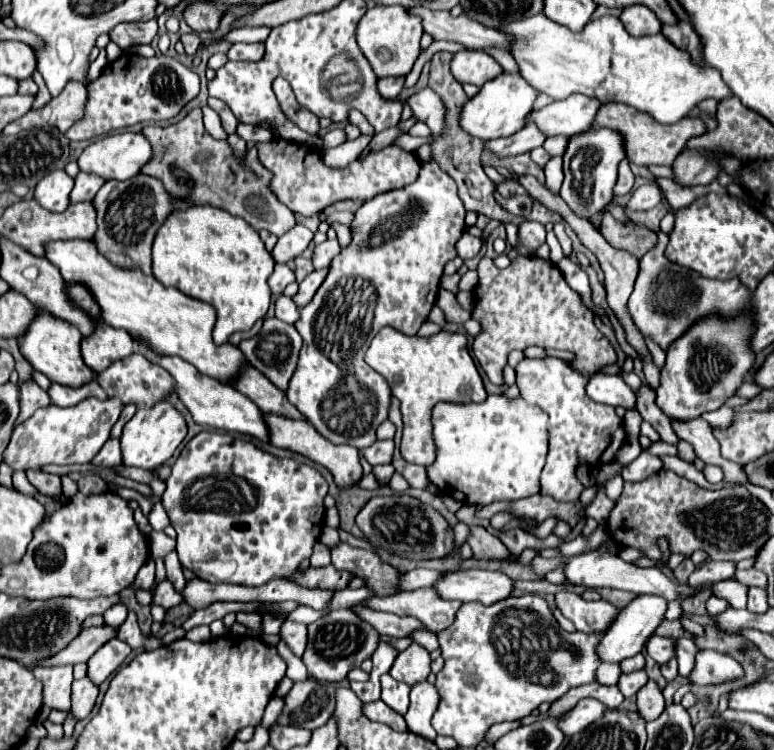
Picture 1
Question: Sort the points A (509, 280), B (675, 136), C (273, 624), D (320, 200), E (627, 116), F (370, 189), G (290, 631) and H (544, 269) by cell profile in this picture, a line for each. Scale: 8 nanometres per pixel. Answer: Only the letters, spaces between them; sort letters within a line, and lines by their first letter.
A H
B E
C
D F
G

